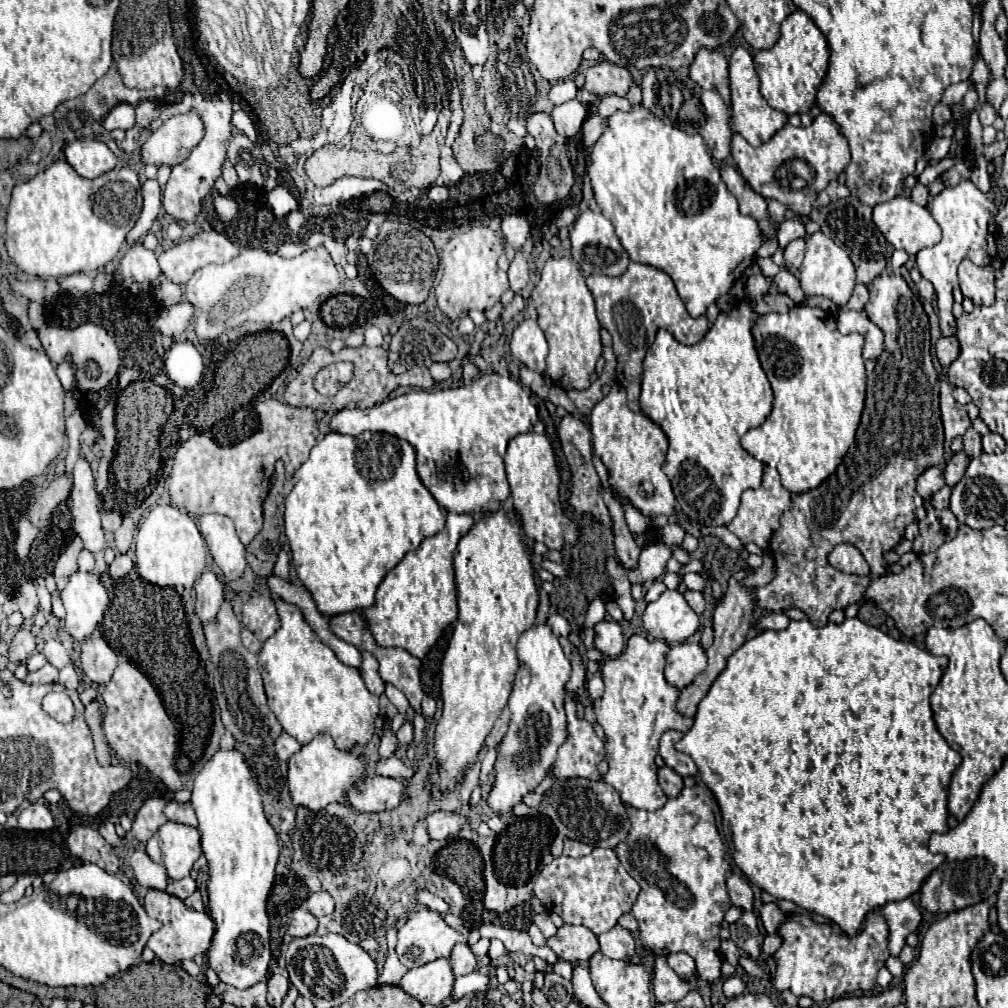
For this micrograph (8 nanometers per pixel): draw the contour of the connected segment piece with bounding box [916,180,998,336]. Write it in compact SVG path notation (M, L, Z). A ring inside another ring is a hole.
M962 180L960 184L948 186L938 196L934 196L930 212L942 228L942 240L932 248L920 250L916 254L916 264L918 264L920 274L934 284L934 290L938 296L938 316L940 316L942 336L954 336L956 320L952 316L952 302L954 302L952 290L959 288L958 264L964 258L970 258L978 266L992 262L992 254L988 252L986 238L988 238L988 222L994 220L998 208L970 180Z

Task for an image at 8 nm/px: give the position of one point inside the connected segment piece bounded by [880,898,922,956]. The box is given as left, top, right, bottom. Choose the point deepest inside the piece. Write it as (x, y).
(903, 917)

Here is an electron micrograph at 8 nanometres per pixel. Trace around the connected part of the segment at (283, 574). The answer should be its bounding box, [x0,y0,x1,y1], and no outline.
[273,550,290,580]

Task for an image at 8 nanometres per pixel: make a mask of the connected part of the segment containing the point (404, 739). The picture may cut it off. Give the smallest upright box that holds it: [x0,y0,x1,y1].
[396,720,414,746]

